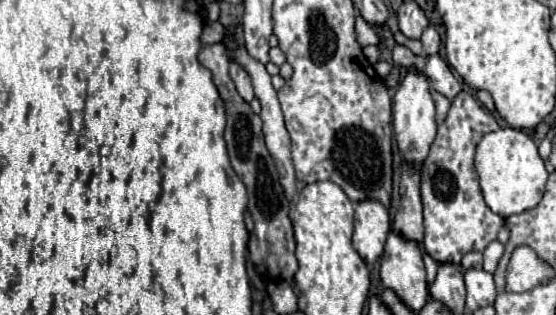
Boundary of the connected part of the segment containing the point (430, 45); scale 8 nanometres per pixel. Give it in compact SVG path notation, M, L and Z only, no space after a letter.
M427 27L427 29L425 29L425 33L421 35L421 41L423 41L423 51L425 51L427 55L439 53L441 37L439 37L439 33L437 33L433 27Z

